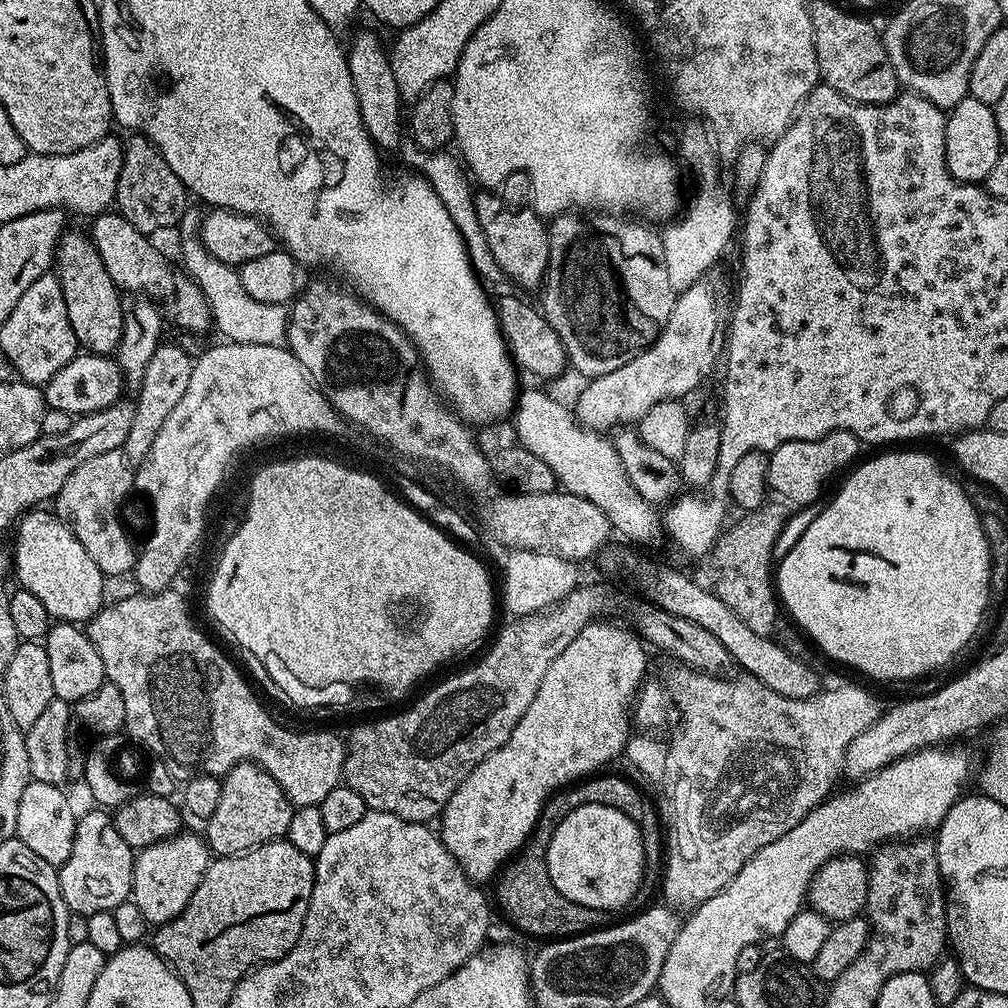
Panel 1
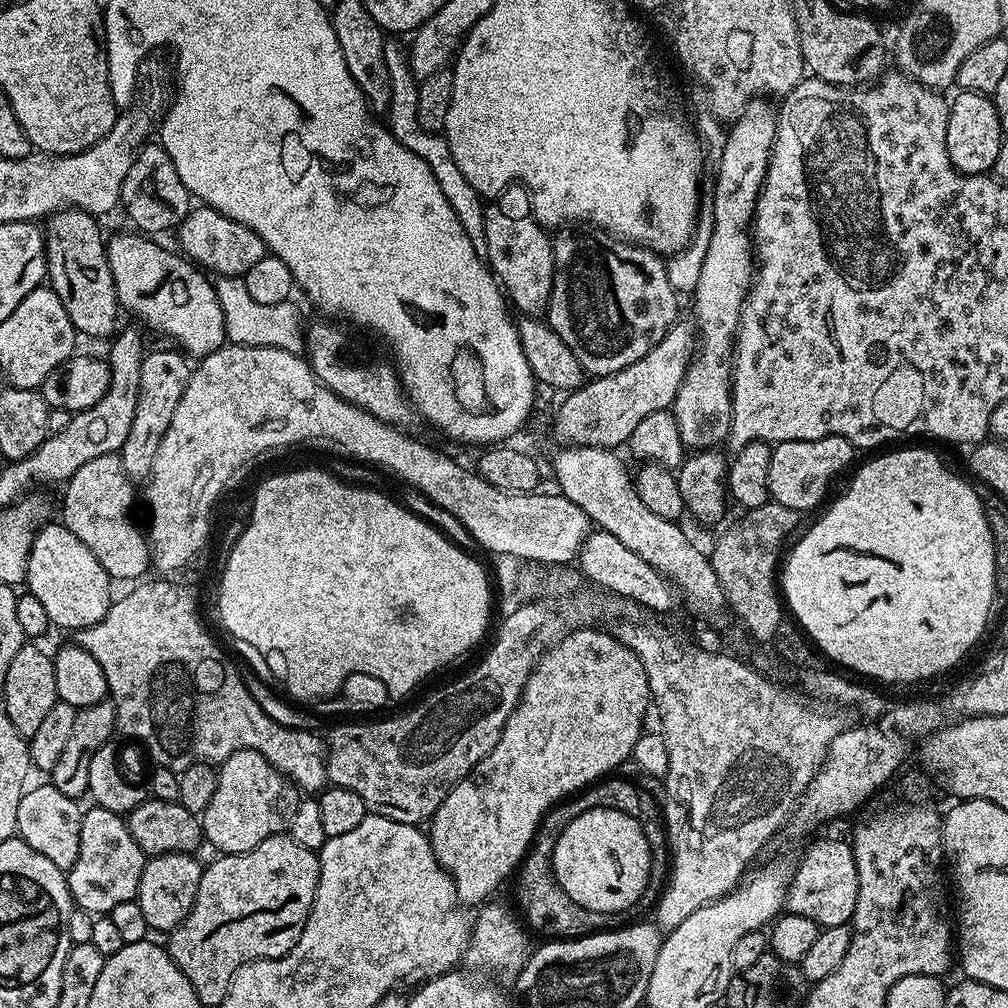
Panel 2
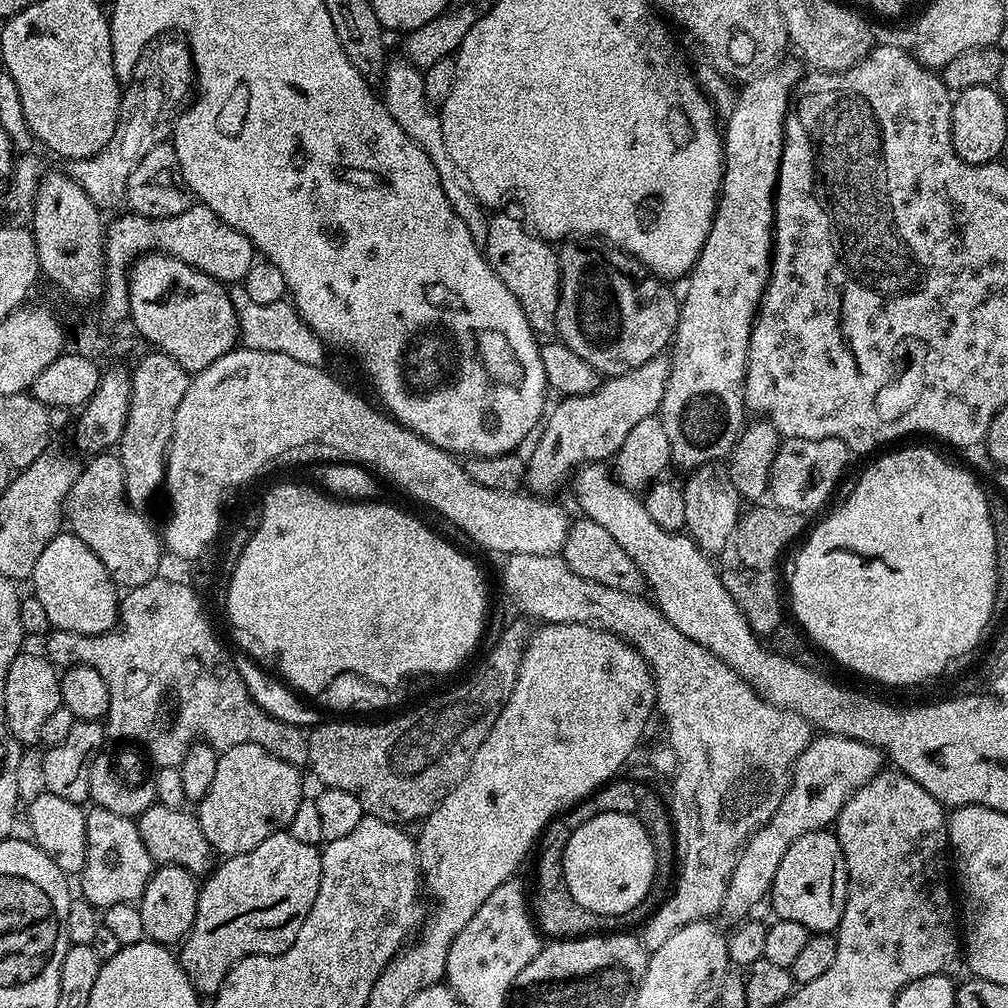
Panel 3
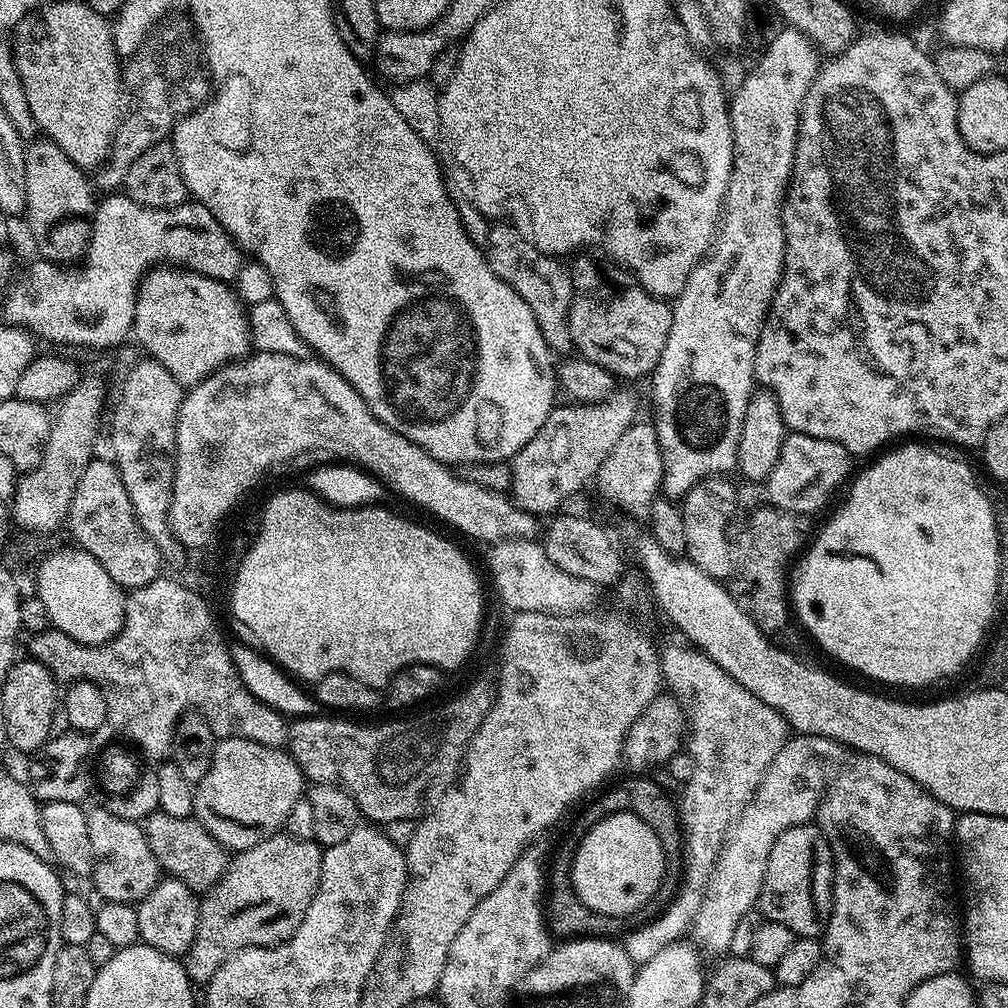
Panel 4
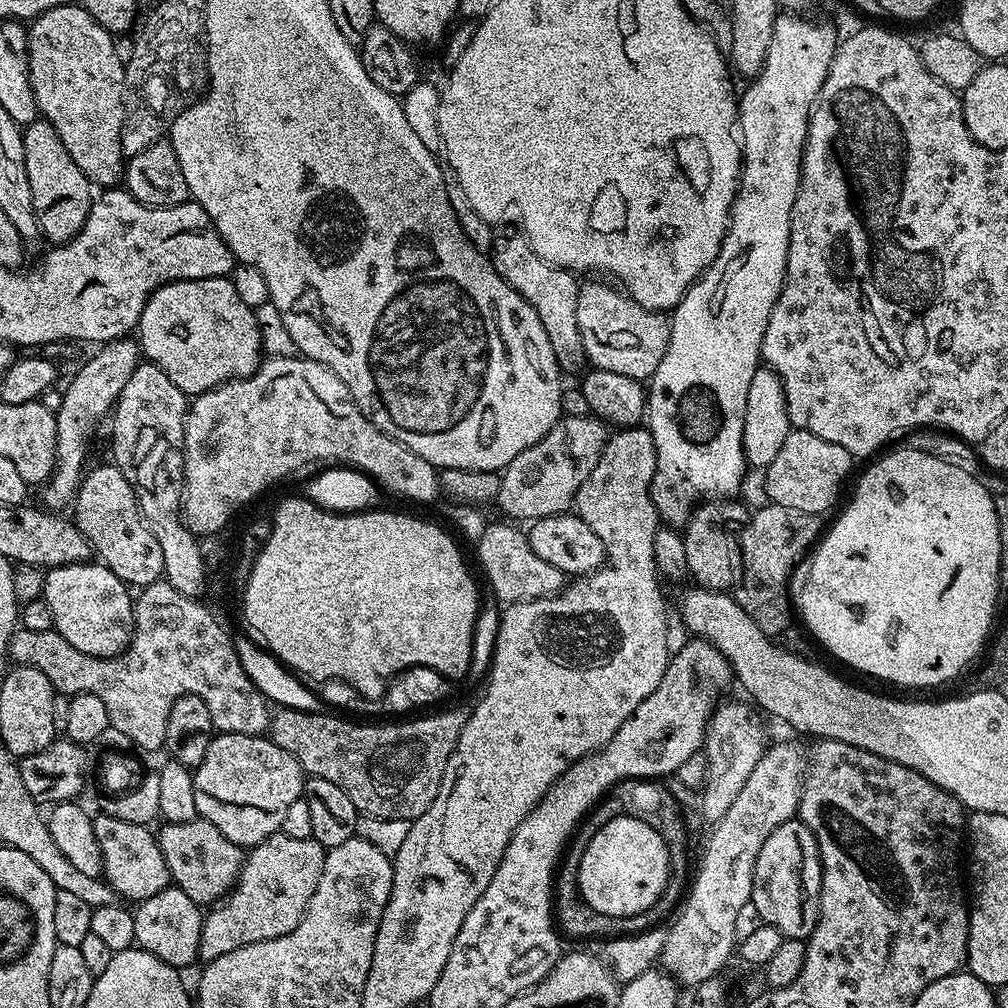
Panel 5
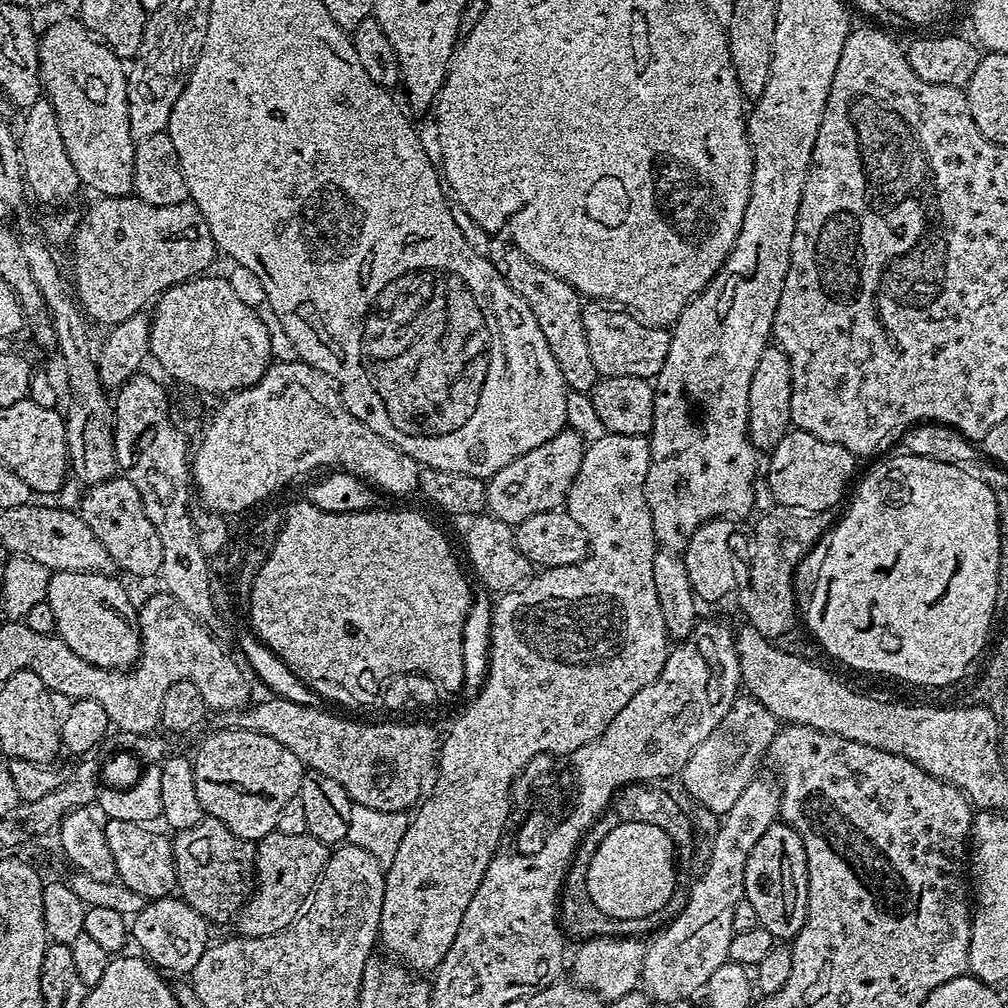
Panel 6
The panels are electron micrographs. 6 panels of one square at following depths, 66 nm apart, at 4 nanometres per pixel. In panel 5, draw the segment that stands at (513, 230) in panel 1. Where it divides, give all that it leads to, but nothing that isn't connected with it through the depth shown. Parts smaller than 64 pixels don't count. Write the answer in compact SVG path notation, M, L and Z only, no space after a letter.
M523 234L497 235L492 242L490 259L494 270L538 314L546 338L550 338L550 350L554 350L556 365L561 373L585 371L588 355L582 346L582 334L578 334L578 290L581 281L566 268L555 268L550 262L538 258Z

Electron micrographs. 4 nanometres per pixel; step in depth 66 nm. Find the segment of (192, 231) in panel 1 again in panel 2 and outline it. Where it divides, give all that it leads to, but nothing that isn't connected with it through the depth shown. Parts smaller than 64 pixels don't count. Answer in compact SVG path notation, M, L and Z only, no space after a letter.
M222 276L215 281L218 306L222 306L224 334L228 344L247 348L277 348L297 354L306 348L306 324L300 321L300 312L292 302L282 304L263 304L254 302L243 279L238 276Z

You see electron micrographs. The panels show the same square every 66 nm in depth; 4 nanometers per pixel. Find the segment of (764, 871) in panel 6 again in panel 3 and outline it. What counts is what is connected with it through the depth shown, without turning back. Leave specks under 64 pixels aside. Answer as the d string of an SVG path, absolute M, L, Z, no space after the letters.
M835 831L807 832L782 854L770 893L772 908L781 920L799 922L810 934L832 934L840 924L846 906L848 871Z

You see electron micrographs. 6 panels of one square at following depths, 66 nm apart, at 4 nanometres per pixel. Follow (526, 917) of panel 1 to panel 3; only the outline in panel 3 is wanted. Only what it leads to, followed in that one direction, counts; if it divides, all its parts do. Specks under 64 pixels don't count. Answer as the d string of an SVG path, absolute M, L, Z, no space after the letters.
M557 819L550 821L545 826L543 833L538 841L538 853L540 857L536 860L536 885L530 888L530 907L532 915L536 922L536 927L540 929L545 937L557 940L578 940L585 936L601 935L602 928L596 924L588 924L590 913L586 910L586 906L578 906L578 902L574 902L574 894L570 894L570 886L566 886L566 878L564 877L564 851L566 843L564 842L564 824L558 823Z

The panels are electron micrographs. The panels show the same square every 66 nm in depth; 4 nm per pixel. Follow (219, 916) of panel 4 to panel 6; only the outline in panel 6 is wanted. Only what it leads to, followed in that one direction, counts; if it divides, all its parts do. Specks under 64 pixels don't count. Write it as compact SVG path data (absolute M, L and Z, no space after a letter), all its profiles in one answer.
M271 832L256 844L256 882L252 899L234 921L241 936L273 936L286 930L305 911L330 855L329 845L308 834Z

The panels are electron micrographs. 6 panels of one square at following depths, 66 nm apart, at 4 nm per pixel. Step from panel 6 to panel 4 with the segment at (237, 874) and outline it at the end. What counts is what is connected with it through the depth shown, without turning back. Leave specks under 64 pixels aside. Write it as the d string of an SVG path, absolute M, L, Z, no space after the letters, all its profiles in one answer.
M157 810L143 821L142 827L146 842L150 842L150 850L154 850L154 858L158 858L161 869L171 879L181 880L191 892L207 894L216 887L228 868L229 853L192 816L170 818L170 814Z

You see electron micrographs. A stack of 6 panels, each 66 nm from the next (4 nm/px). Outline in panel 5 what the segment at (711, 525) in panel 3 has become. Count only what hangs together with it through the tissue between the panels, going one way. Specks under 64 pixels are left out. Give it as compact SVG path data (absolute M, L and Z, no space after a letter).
M712 498L707 502L701 503L692 517L688 519L687 524L682 529L684 545L686 546L686 566L688 567L688 576L691 577L699 587L709 588L711 592L728 592L735 589L740 582L740 577L744 575L744 558L742 549L738 543L737 537L732 537L732 527L736 524L736 519L740 516L740 508L728 498Z

